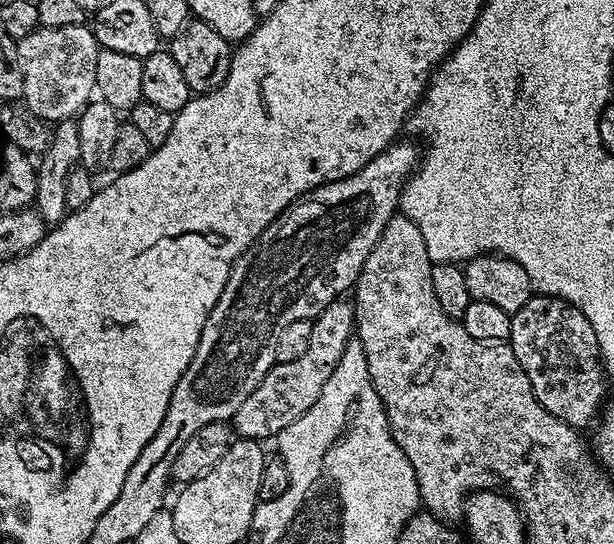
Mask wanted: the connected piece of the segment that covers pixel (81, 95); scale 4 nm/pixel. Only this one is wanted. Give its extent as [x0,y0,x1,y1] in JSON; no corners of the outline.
[16,24,101,123]

